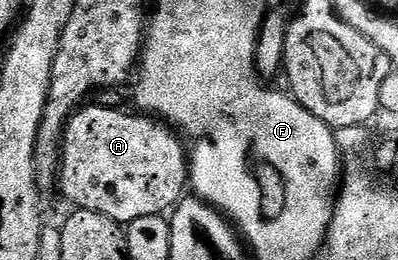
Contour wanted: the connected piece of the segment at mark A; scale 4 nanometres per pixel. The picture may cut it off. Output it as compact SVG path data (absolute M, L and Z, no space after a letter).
M89 106L77 107L76 111L68 117L62 128L62 139L60 141L59 167L58 167L58 189L66 199L72 203L71 207L76 210L94 210L98 214L106 214L106 218L117 220L122 226L129 226L135 220L148 220L151 216L160 216L171 213L176 205L180 203L189 183L188 174L189 161L186 159L186 144L183 139L167 124L147 114L135 114L131 116L128 112L119 112L116 108L88 108Z

